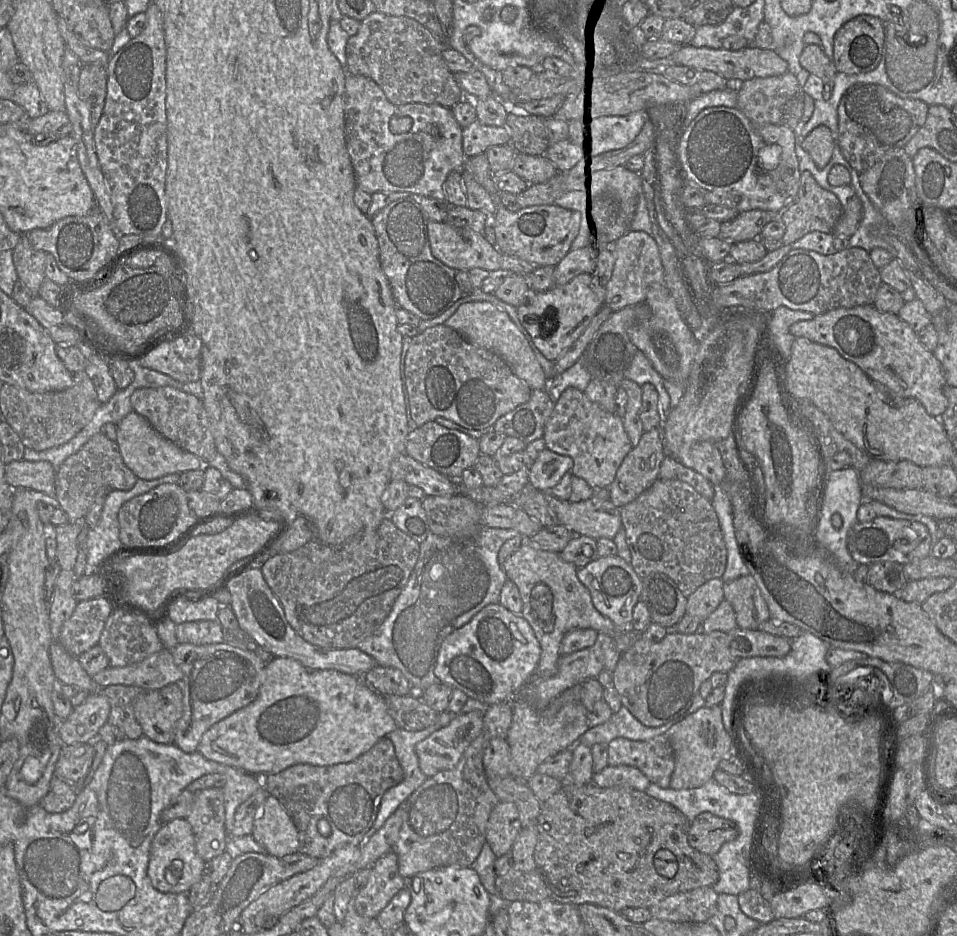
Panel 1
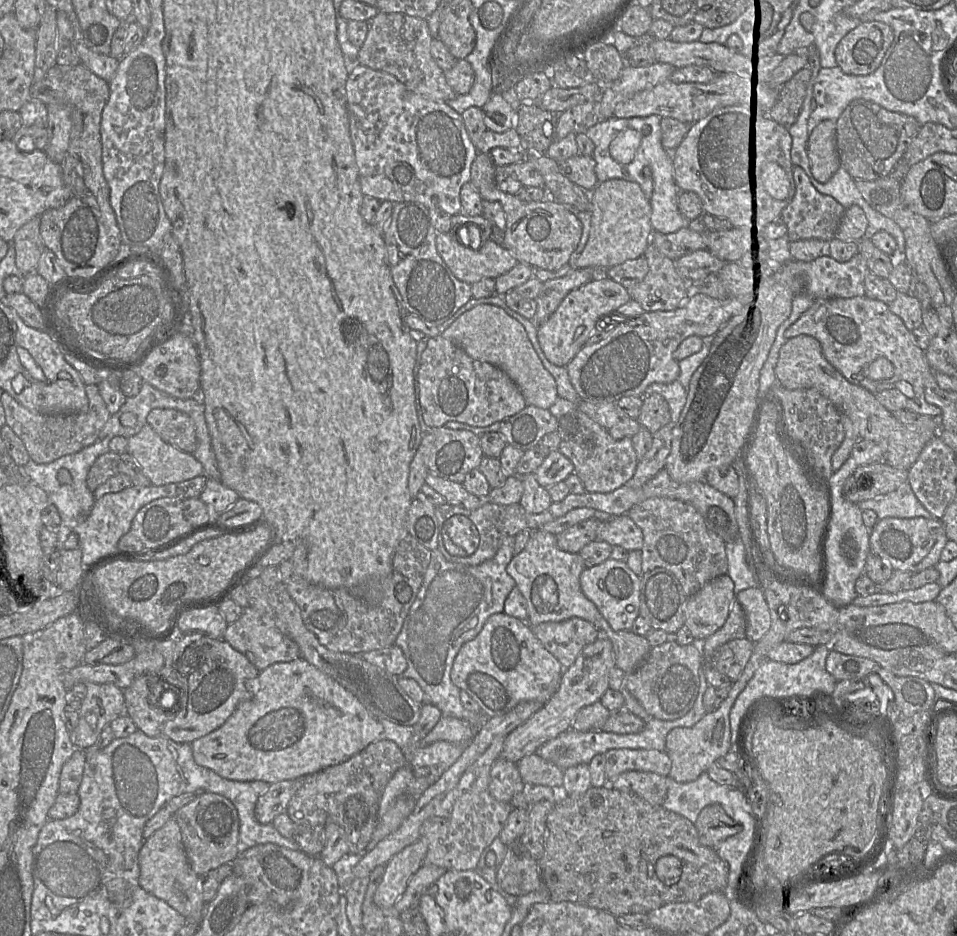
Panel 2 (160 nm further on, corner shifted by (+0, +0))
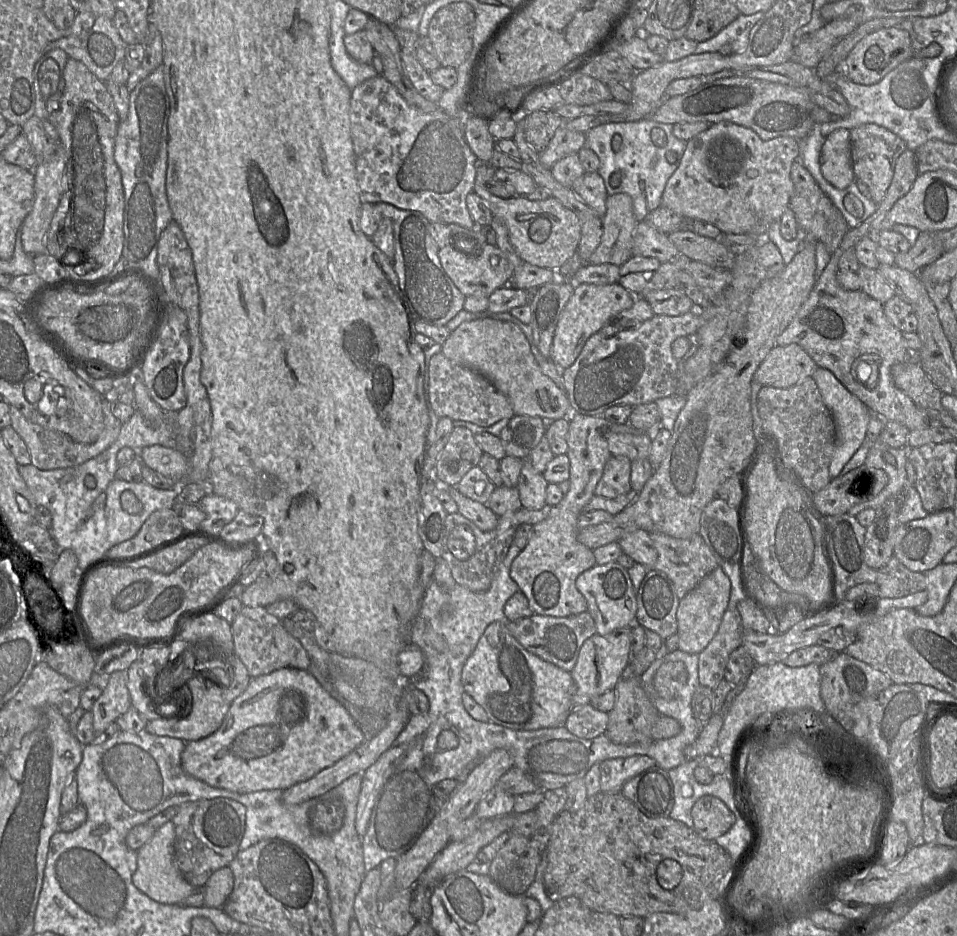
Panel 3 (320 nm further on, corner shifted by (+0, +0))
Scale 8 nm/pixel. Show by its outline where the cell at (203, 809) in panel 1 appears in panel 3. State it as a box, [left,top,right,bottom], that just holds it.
[172,798,245,888]

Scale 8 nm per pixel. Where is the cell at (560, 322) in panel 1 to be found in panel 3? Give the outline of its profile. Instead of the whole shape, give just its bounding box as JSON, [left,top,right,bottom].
[549,283,635,369]

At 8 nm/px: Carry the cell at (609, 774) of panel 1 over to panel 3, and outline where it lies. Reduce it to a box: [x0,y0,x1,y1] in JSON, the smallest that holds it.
[621,765,674,817]

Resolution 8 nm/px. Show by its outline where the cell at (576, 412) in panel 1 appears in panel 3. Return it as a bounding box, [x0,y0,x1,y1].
[594,456,631,498]

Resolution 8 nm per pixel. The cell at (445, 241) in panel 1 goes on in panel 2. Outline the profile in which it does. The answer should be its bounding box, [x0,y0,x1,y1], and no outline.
[436,232,519,285]

